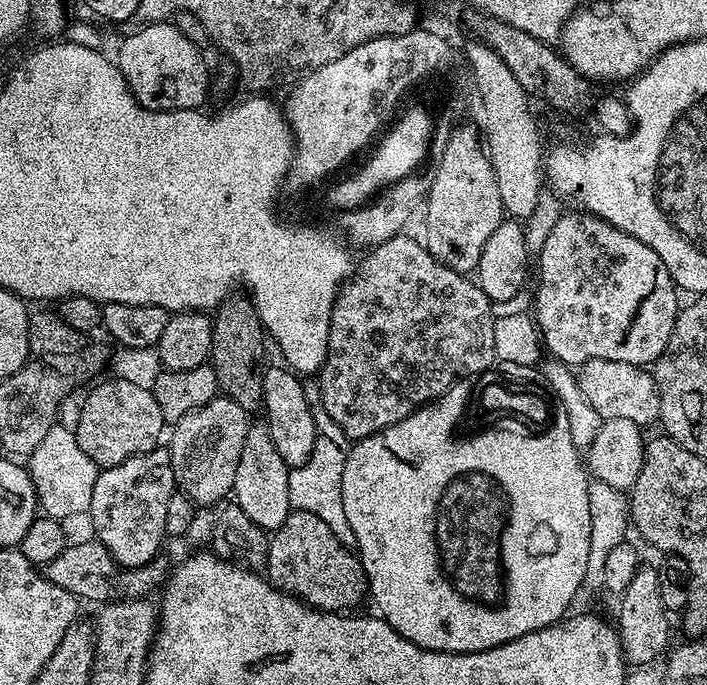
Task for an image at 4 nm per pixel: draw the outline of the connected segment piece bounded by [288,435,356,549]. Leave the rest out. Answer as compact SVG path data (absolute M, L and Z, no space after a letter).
M317 435L314 450L310 450L310 458L302 466L291 469L288 474L290 490L290 506L297 512L314 514L314 518L322 518L326 526L347 548L355 549L354 530L350 530L350 522L346 518L346 510L342 507L342 470L346 452L338 448L329 439Z

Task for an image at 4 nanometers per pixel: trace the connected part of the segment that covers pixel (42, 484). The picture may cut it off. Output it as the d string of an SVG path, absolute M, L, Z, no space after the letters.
M56 422L46 438L39 442L38 446L30 456L27 457L26 467L28 473L32 475L34 490L36 491L36 503L39 511L46 516L53 516L55 520L68 522L71 516L84 516L90 506L90 498L94 494L94 482L98 475L98 465L91 460L78 446L78 438L71 427L63 428L62 423Z

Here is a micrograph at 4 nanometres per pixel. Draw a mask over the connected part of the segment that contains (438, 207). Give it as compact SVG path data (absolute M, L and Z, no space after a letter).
M460 124L452 128L448 145L435 161L436 172L434 171L432 176L427 207L422 212L425 236L423 239L426 241L428 252L434 254L434 258L438 258L438 262L442 262L450 270L465 274L477 271L479 258L482 257L487 239L506 216L502 206L502 194L498 194L498 178L494 178L494 170L488 160L485 145L482 143L481 133L472 124L471 126Z

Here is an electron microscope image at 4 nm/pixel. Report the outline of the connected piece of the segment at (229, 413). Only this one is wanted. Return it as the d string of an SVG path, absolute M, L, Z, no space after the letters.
M217 394L206 406L186 414L171 429L172 469L179 491L197 506L216 506L220 499L231 493L238 458L242 458L242 442L246 442L249 413L223 394Z

